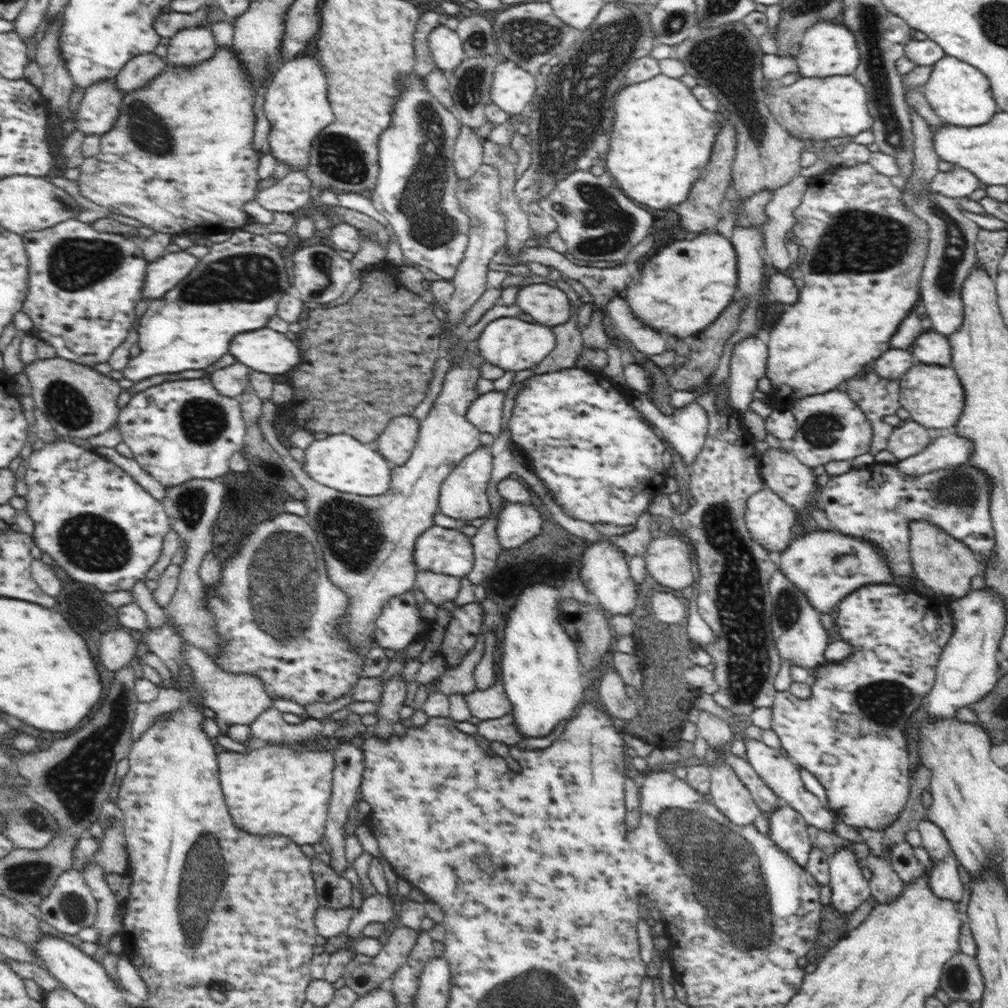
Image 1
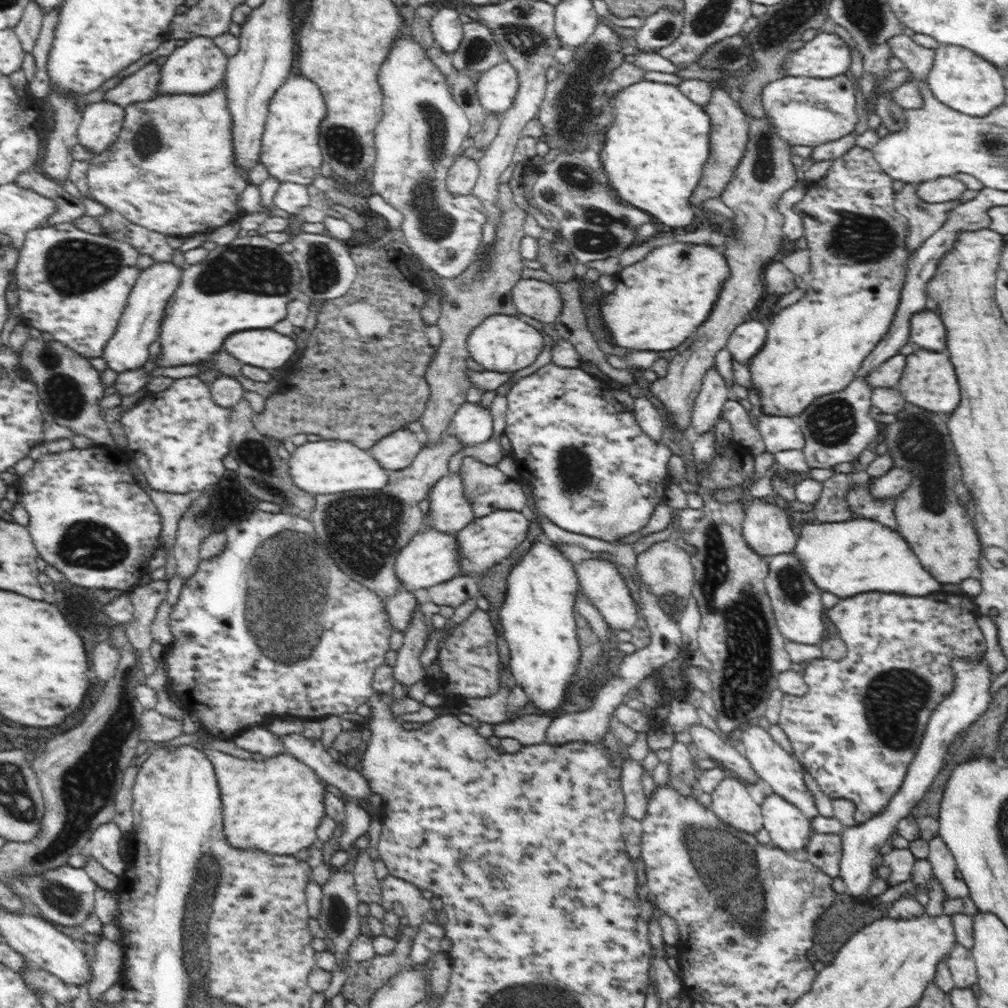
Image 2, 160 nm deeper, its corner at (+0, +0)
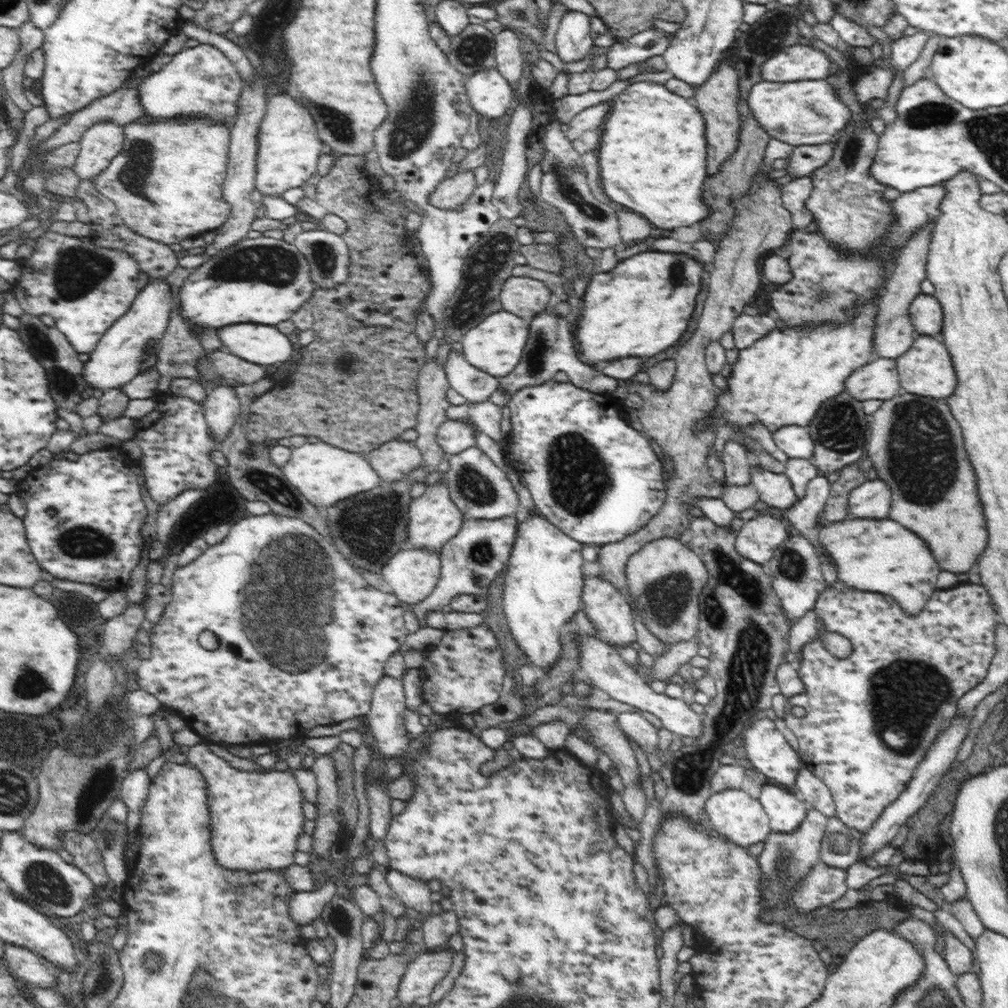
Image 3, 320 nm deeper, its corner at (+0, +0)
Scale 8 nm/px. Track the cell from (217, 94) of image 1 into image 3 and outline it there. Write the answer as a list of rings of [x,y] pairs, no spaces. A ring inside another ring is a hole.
[[[143,114],[134,123],[124,126],[124,133],[120,155],[112,160],[104,173],[94,178],[94,183],[102,196],[116,205],[120,218],[130,231],[169,246],[223,226],[231,213],[231,204],[223,197],[231,144],[228,127],[208,119],[152,121]]]

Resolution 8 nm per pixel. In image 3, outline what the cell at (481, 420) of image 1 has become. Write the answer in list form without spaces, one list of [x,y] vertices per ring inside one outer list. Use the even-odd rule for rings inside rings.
[[[446,419],[437,432],[437,443],[442,450],[449,455],[457,455],[464,449],[477,444],[475,432],[478,430],[472,422],[465,422],[464,419]]]

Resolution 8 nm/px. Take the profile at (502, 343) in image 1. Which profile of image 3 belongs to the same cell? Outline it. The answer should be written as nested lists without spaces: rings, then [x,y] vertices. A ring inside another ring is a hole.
[[[504,310],[490,313],[462,335],[463,355],[472,366],[492,377],[507,376],[522,356],[528,333],[527,319]]]

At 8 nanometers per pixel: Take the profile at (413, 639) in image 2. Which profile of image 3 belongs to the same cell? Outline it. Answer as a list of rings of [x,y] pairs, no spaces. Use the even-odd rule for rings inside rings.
[[[516,516],[496,518],[496,520],[466,518],[460,530],[440,552],[441,576],[432,595],[422,603],[412,606],[420,627],[428,627],[426,616],[430,612],[442,612],[444,606],[458,595],[487,596],[495,580],[507,564],[514,541],[516,540],[518,520]]]

